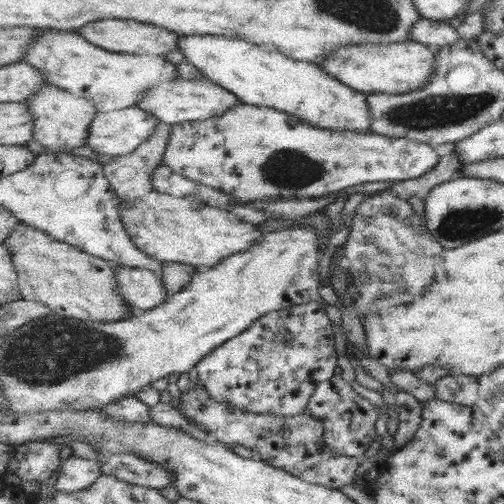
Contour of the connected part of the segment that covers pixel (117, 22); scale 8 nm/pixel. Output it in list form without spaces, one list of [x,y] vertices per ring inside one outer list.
[[[107,19],[85,24],[77,29],[86,40],[100,48],[111,52],[129,53],[138,55],[165,55],[180,48],[182,36],[178,32],[166,29],[151,23],[144,23],[137,20]]]

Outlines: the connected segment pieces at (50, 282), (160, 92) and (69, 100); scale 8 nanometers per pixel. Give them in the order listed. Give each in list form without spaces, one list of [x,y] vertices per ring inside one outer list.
[[[21,222],[3,243],[12,250],[23,299],[43,302],[55,315],[105,324],[121,322],[139,313],[119,289],[119,263],[93,256],[72,244],[55,240],[49,233],[25,222]]]
[[[180,77],[169,80],[169,82],[157,82],[155,88],[149,92],[149,96],[139,100],[136,107],[157,116],[159,122],[174,125],[221,117],[243,103],[235,93],[209,78],[205,80],[187,80]]]
[[[51,85],[43,86],[35,96],[29,100],[30,110],[32,110],[35,119],[35,130],[33,138],[41,142],[47,150],[53,150],[53,153],[61,153],[67,149],[69,152],[75,148],[87,145],[87,138],[91,136],[91,124],[99,114],[93,101],[85,97],[75,96],[69,91]]]

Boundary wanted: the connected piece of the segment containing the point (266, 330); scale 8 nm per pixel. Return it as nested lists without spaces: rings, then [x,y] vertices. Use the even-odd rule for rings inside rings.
[[[307,302],[277,312],[269,312],[236,338],[228,340],[199,360],[196,369],[202,385],[217,402],[229,402],[243,412],[273,414],[273,416],[297,416],[308,413],[309,402],[317,387],[335,376],[337,372],[337,350],[335,350],[335,328],[321,304]]]

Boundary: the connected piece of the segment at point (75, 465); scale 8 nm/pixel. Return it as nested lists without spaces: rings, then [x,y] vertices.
[[[69,457],[53,481],[59,492],[80,492],[100,480],[102,470],[102,464],[95,460]]]

